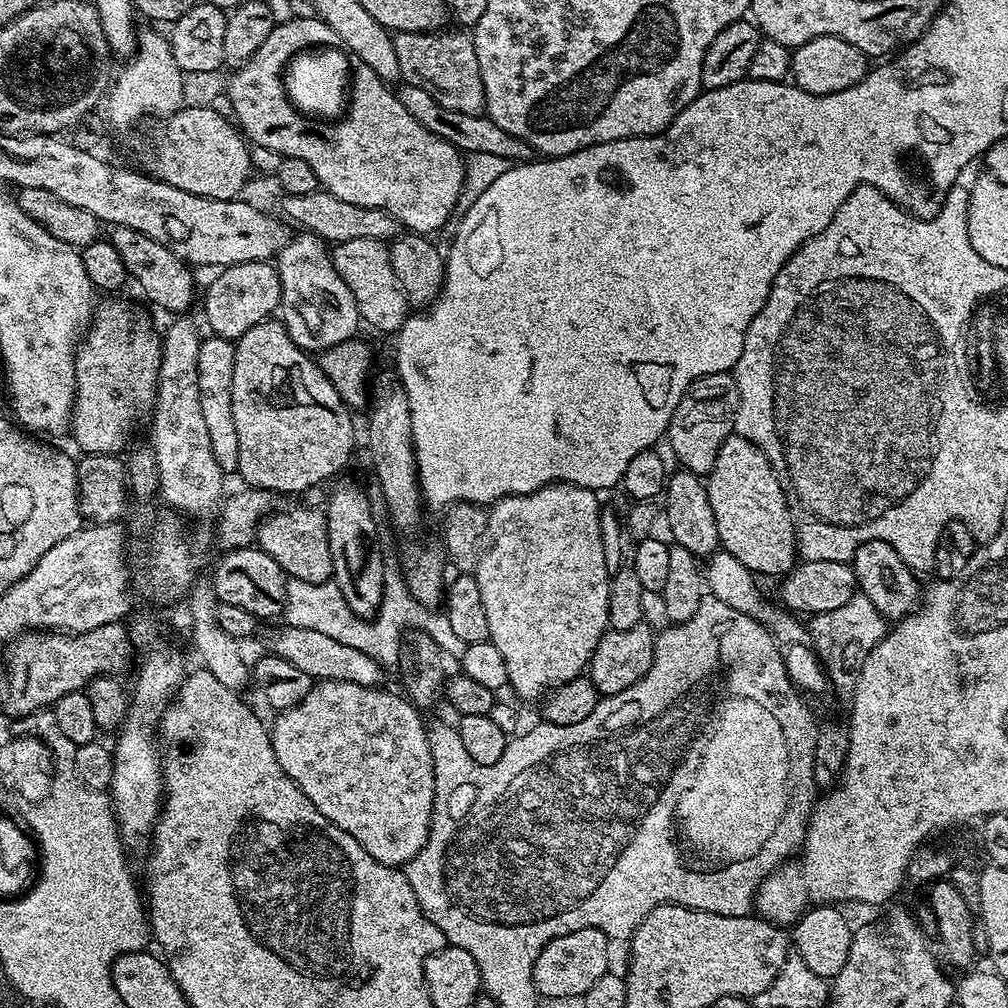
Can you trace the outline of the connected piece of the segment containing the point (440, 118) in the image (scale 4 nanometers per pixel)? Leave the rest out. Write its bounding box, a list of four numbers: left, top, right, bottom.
[398,83,534,162]

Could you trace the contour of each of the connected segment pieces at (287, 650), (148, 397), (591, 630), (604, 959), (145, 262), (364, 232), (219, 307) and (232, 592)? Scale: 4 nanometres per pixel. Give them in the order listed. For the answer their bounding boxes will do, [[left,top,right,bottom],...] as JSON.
[[267,627,386,688],[70,298,162,454],[474,482,610,701],[532,928,610,1000],[110,226,197,314],[282,190,398,246],[202,260,282,341],[210,546,290,618]]

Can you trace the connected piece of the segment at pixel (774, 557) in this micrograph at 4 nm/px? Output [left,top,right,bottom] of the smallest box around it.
[706,434,798,577]

